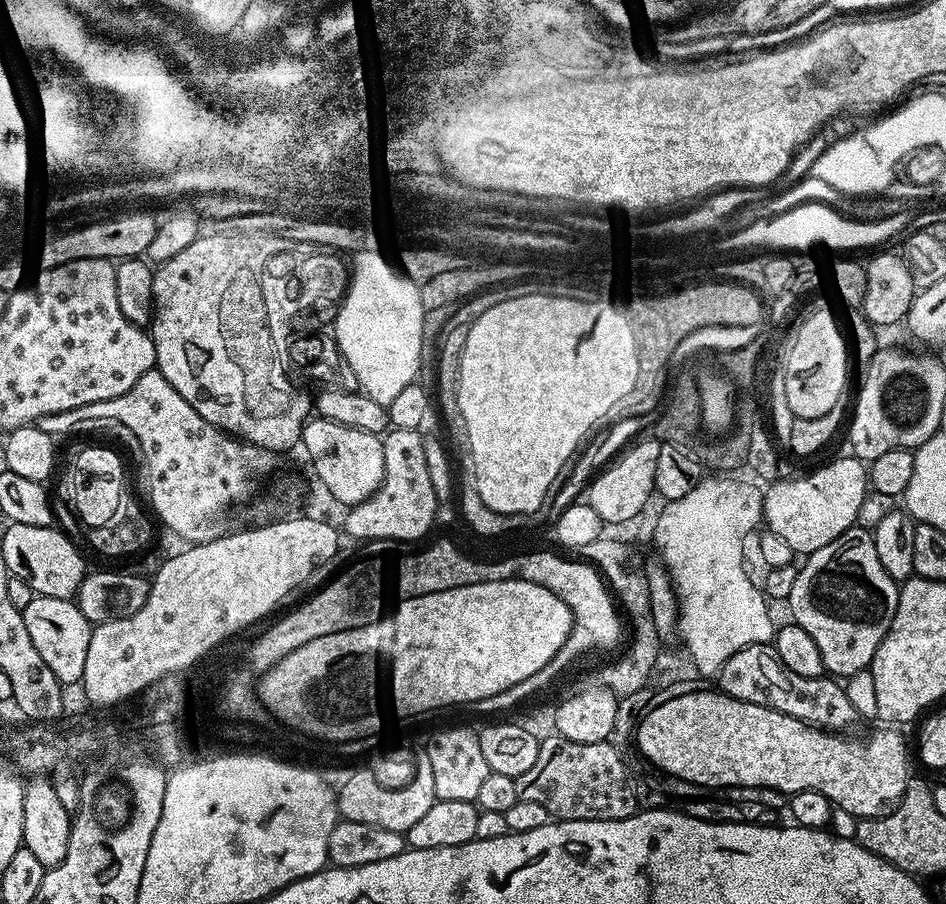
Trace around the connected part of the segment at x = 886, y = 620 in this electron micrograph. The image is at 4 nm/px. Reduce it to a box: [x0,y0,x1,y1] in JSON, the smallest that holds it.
[786,526,900,678]

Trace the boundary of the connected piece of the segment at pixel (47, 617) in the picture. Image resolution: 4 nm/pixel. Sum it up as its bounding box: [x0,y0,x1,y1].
[22,595,93,685]

